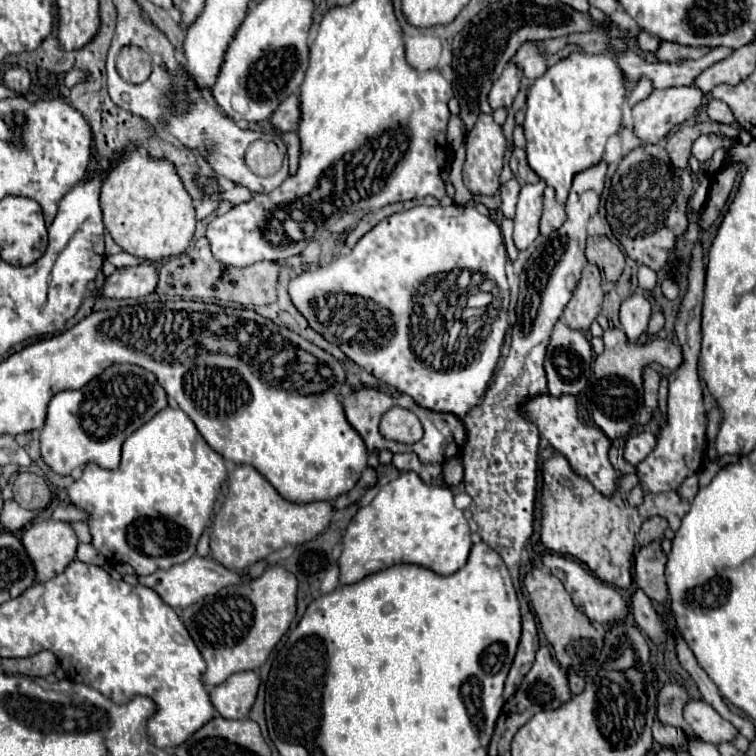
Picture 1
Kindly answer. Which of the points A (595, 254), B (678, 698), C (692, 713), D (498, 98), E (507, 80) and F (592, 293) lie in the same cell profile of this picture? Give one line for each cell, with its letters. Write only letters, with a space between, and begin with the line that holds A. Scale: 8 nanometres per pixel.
A
B
C
D E
F

